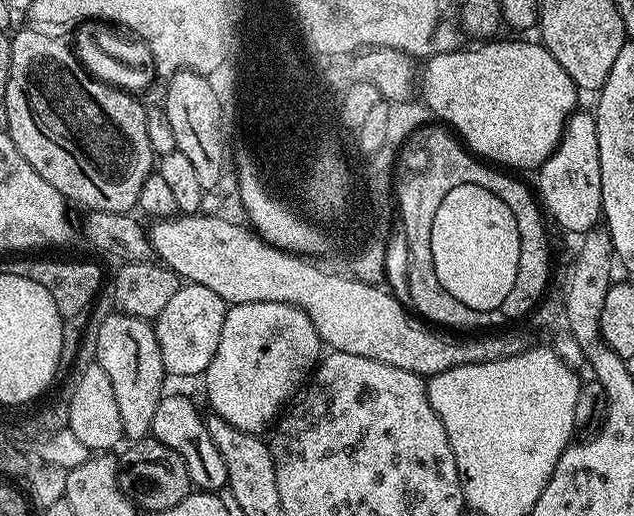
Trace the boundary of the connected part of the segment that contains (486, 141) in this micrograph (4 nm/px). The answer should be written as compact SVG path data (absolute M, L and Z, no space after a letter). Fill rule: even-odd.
M486 40L475 50L462 50L463 48L455 48L445 52L431 54L425 59L423 68L420 70L420 94L422 90L421 101L424 103L425 109L430 110L441 120L479 159L489 160L491 163L497 164L502 168L509 168L514 172L522 172L518 170L537 171L538 167L543 166L548 160L548 156L555 147L558 146L559 139L562 138L562 129L566 126L567 119L571 114L575 113L576 107L579 105L578 97L580 91L575 86L574 81L568 76L568 72L564 72L564 68L560 68L560 64L547 52L545 46L534 42L496 42L497 40Z

